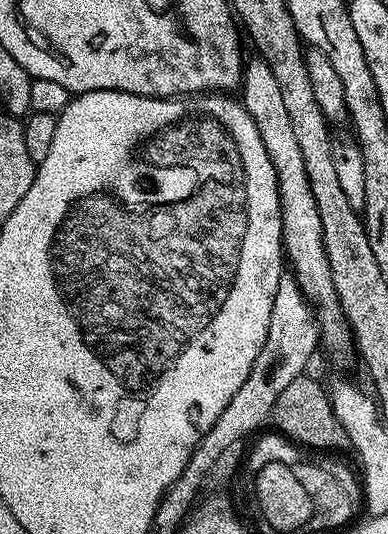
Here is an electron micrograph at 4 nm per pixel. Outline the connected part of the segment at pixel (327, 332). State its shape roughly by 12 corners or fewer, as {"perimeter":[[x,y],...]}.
{"perimeter":[[243,66],[241,100],[283,200],[283,248],[322,348],[352,352],[281,86]]}

